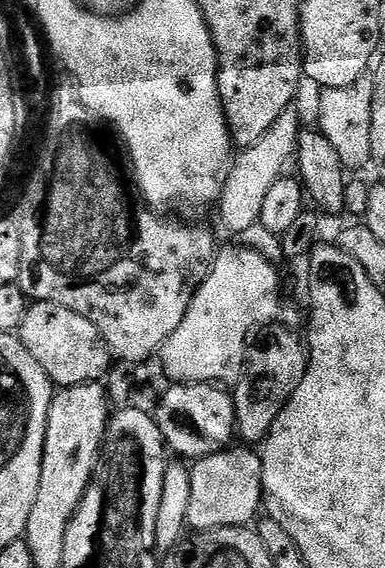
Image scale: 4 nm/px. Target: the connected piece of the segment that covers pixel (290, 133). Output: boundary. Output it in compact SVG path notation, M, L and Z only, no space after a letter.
M288 108L285 113L279 117L277 124L257 140L257 144L246 147L243 154L234 159L231 163L229 180L225 180L225 188L221 192L217 203L219 218L223 221L223 226L227 230L232 230L235 234L243 234L246 230L256 229L259 217L261 216L261 207L268 194L269 188L277 184L279 178L284 177L287 161L294 159L297 154L297 145L301 133L299 126L299 114L295 108Z

